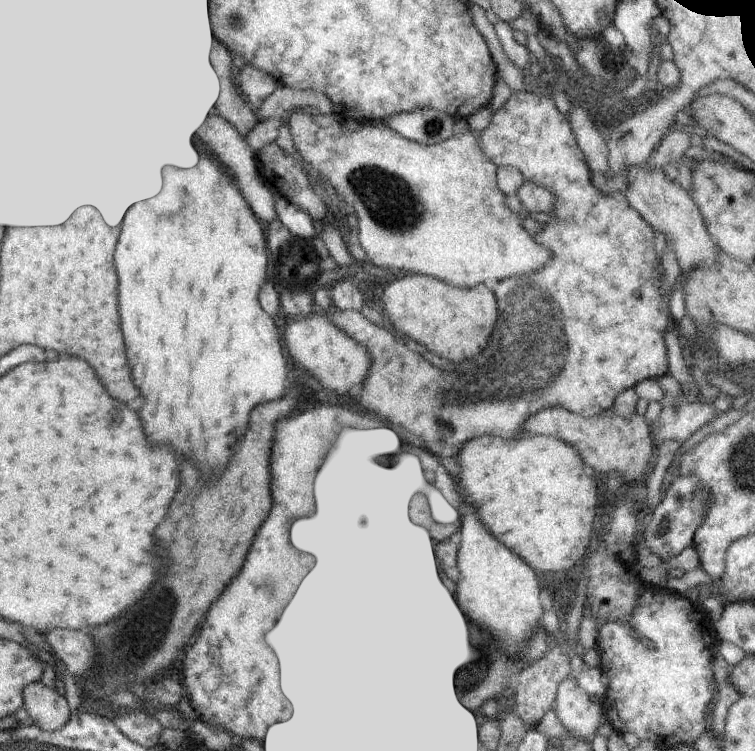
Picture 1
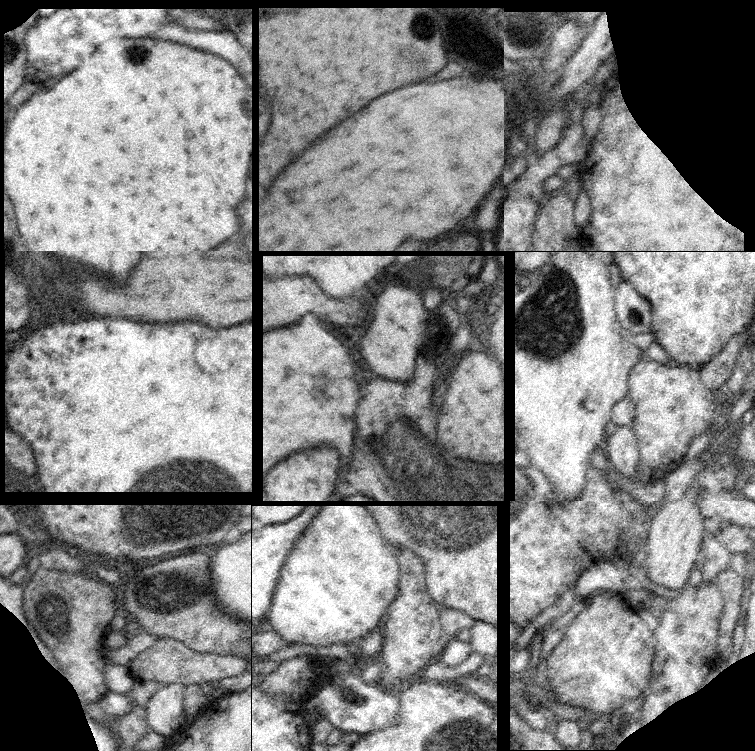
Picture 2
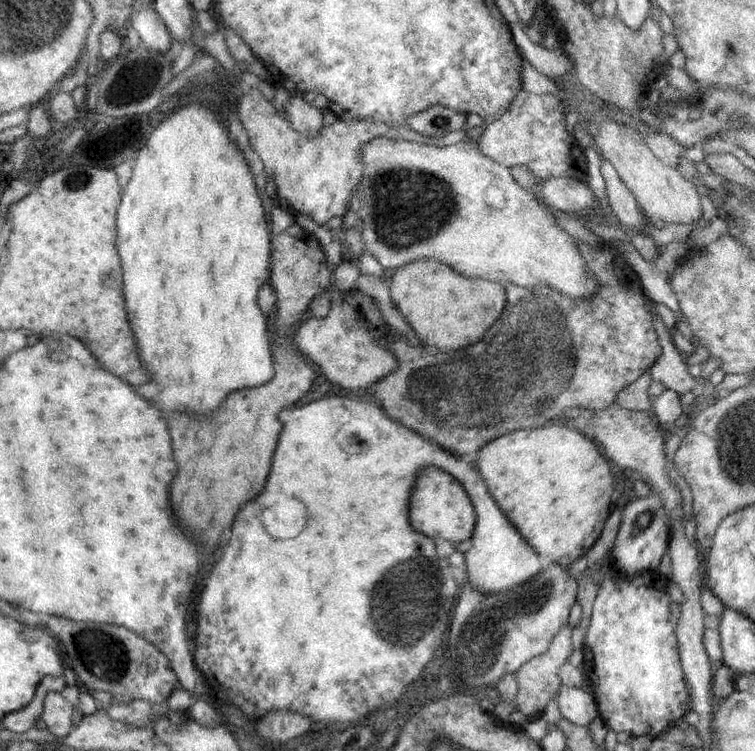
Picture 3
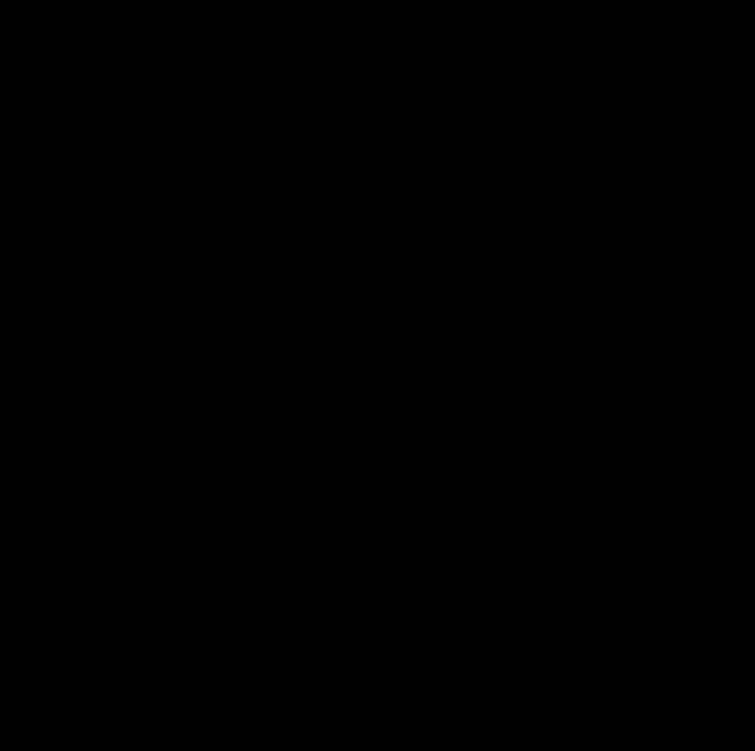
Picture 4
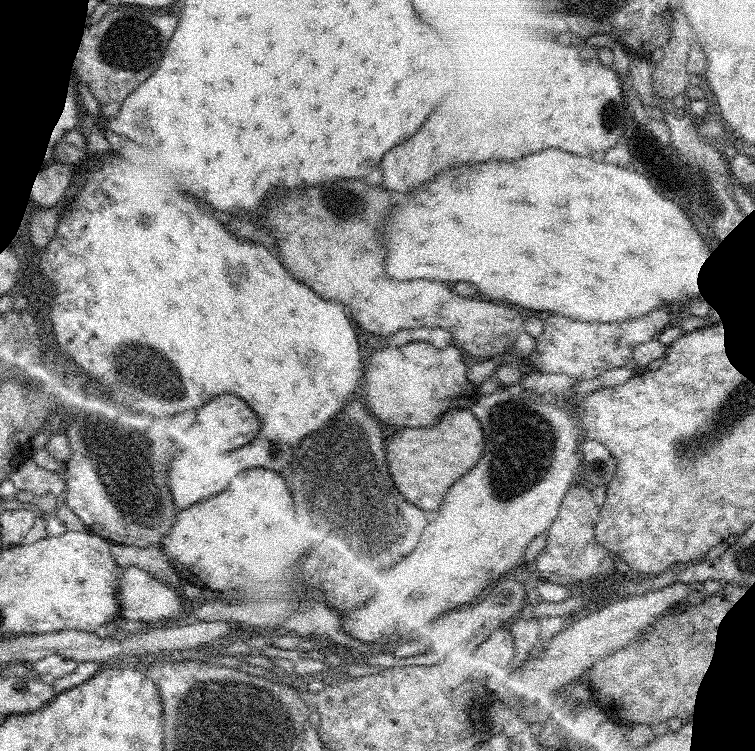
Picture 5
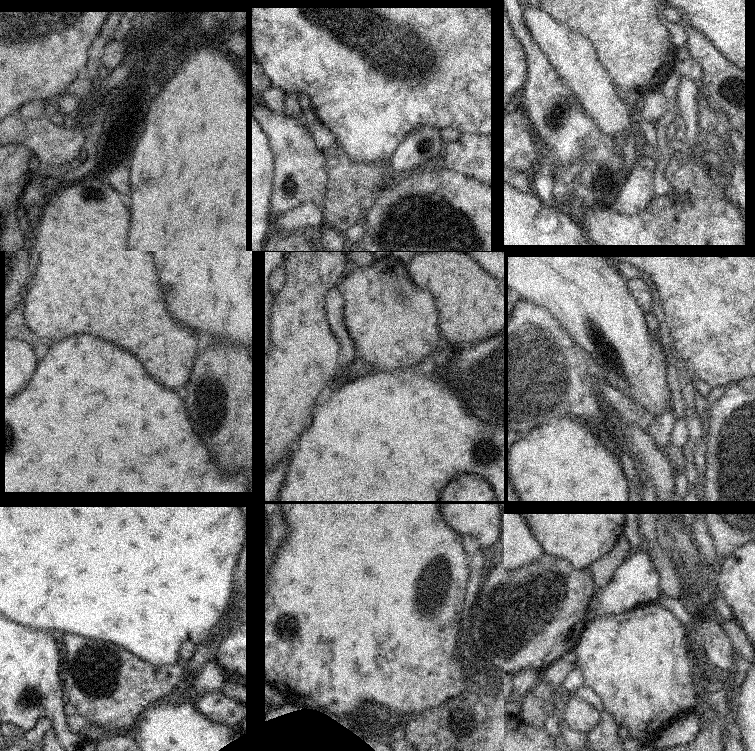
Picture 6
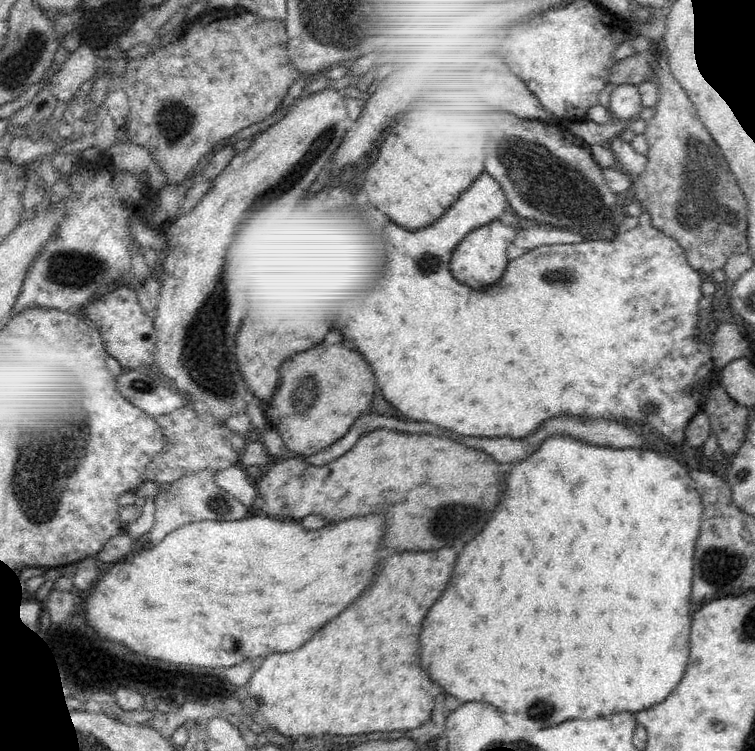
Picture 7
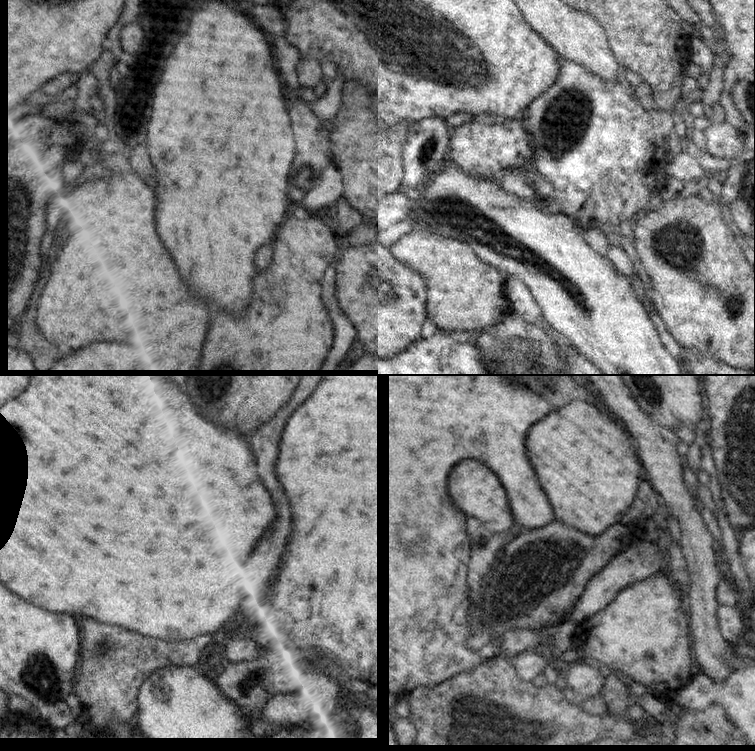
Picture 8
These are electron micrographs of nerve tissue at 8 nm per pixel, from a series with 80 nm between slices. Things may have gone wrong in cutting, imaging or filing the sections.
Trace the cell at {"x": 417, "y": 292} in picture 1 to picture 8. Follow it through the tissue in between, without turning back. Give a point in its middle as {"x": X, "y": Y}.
{"x": 463, "y": 295}

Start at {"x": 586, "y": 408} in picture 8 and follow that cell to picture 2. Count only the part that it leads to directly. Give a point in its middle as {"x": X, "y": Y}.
{"x": 337, "y": 581}

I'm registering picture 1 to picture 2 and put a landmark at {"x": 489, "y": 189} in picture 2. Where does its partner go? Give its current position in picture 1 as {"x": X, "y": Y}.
{"x": 250, "y": 195}

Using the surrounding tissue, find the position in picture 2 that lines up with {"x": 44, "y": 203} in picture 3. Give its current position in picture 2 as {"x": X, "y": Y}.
{"x": 387, "y": 15}

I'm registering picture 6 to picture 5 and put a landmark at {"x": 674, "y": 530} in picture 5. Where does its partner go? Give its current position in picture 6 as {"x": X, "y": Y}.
{"x": 475, "y": 53}

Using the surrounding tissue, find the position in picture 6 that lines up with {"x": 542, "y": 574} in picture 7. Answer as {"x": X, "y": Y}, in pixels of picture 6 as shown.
{"x": 139, "y": 471}

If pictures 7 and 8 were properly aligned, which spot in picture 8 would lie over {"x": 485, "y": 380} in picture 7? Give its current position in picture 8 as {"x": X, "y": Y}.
{"x": 335, "y": 453}

